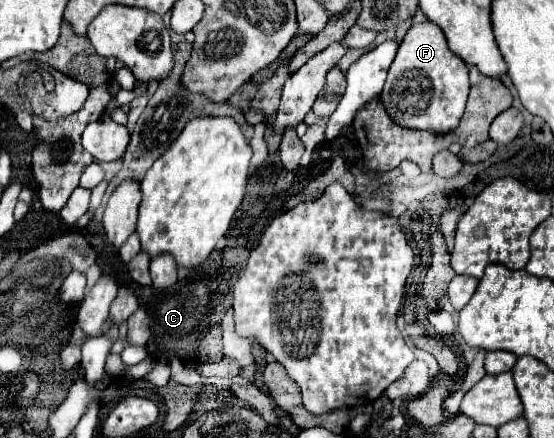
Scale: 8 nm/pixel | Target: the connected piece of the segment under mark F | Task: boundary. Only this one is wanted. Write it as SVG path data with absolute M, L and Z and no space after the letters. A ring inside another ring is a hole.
M431 21L415 23L399 45L381 93L381 103L387 115L405 129L449 133L457 129L465 113L467 95L467 63L447 47L445 35L439 27L435 27Z

